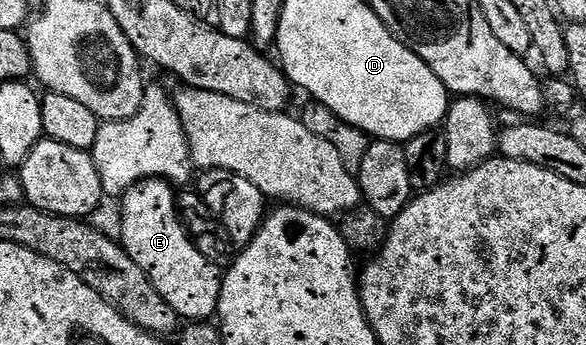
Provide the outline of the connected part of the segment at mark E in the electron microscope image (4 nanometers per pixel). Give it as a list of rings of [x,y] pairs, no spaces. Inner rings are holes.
[[[147,178],[134,184],[119,199],[120,234],[118,241],[124,251],[146,272],[158,288],[162,300],[189,323],[207,322],[216,314],[220,303],[221,267],[214,265],[192,243],[184,230],[178,209],[178,194],[173,183],[162,178]]]

